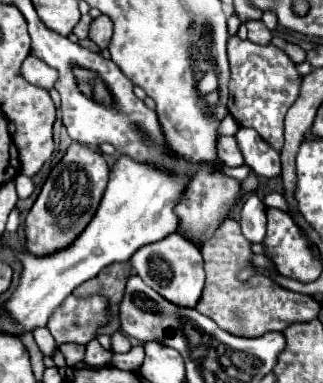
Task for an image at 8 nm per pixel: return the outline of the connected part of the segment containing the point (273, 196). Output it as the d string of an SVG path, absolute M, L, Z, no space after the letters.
M272 191L270 195L264 197L264 205L266 207L278 207L278 209L288 211L288 203L284 203L284 197L280 193L276 193L276 191Z

